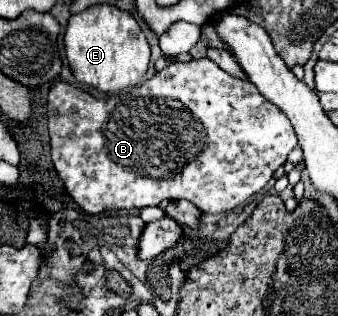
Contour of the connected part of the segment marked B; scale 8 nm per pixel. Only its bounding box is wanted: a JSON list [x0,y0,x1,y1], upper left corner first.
[47,58,297,214]

